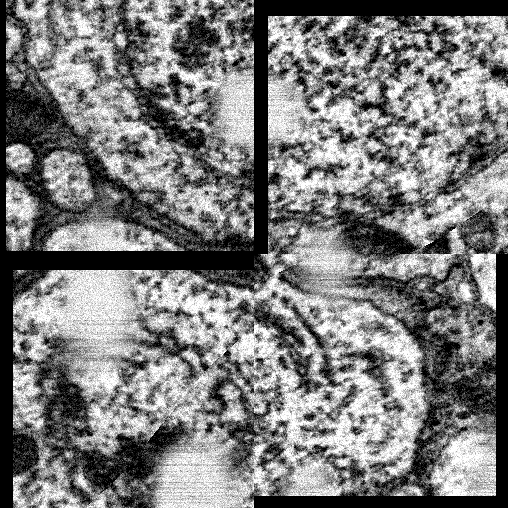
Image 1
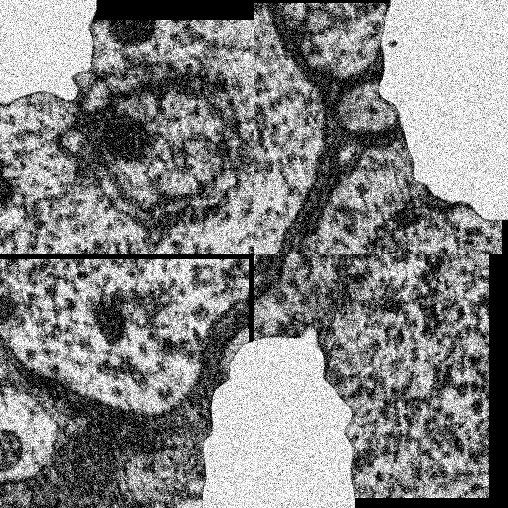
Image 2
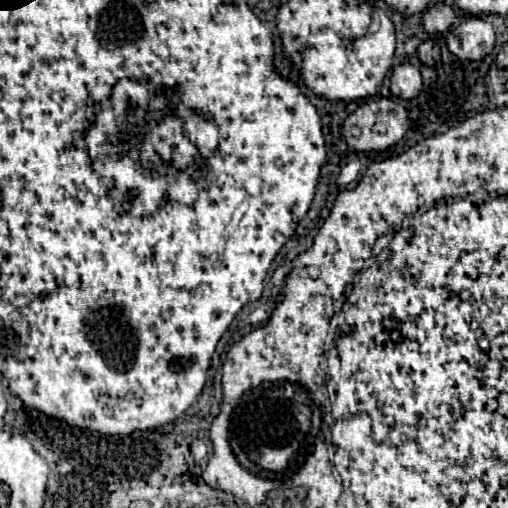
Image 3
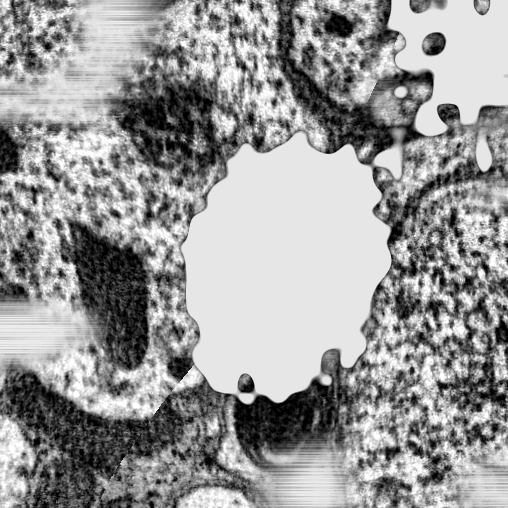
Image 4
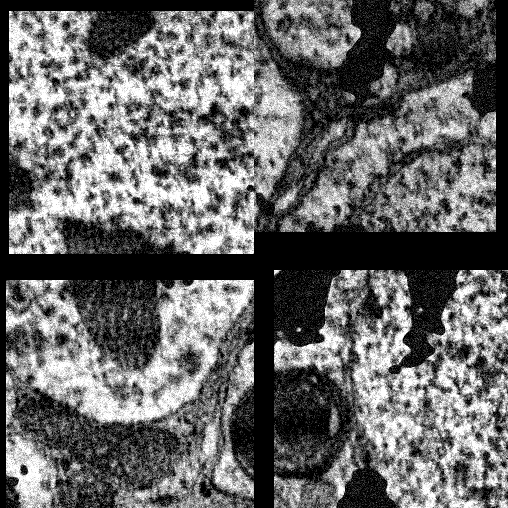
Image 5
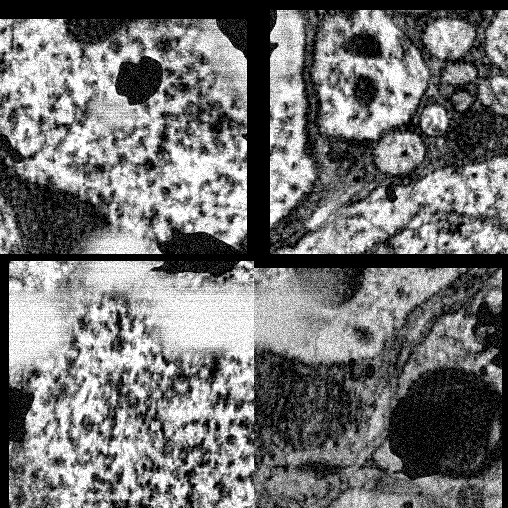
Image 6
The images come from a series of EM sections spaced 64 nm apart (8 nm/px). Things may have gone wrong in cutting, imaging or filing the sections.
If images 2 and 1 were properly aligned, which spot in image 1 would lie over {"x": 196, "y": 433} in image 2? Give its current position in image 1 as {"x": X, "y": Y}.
{"x": 414, "y": 299}

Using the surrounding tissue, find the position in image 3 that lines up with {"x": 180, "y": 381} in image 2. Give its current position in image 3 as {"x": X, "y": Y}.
{"x": 186, "y": 397}

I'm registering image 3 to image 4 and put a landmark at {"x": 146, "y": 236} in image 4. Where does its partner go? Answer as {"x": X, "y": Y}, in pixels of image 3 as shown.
{"x": 129, "y": 243}

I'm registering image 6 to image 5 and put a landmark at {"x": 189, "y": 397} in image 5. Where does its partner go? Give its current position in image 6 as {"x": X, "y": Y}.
{"x": 371, "y": 357}

